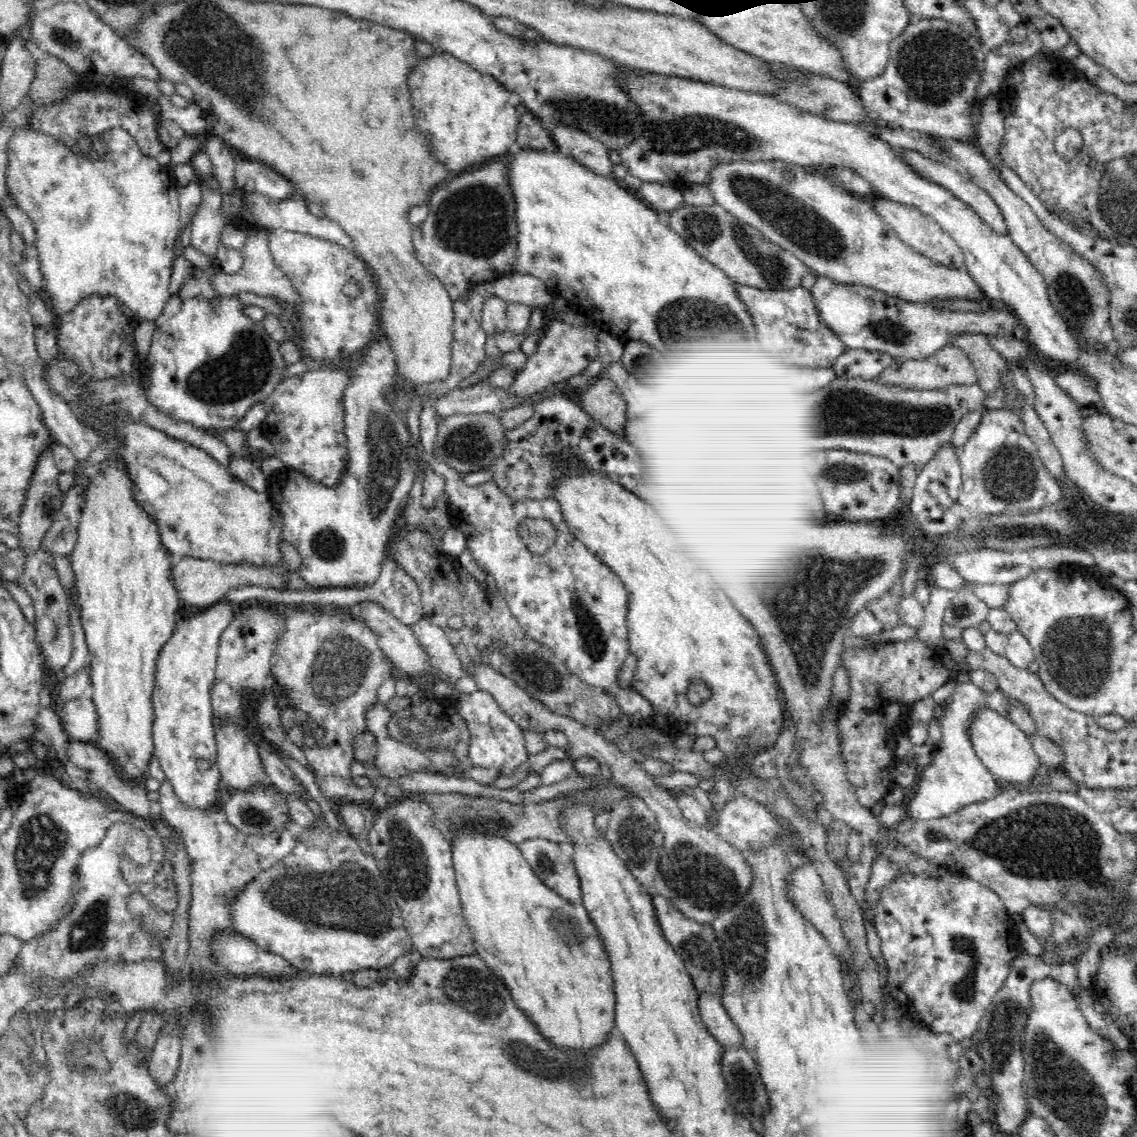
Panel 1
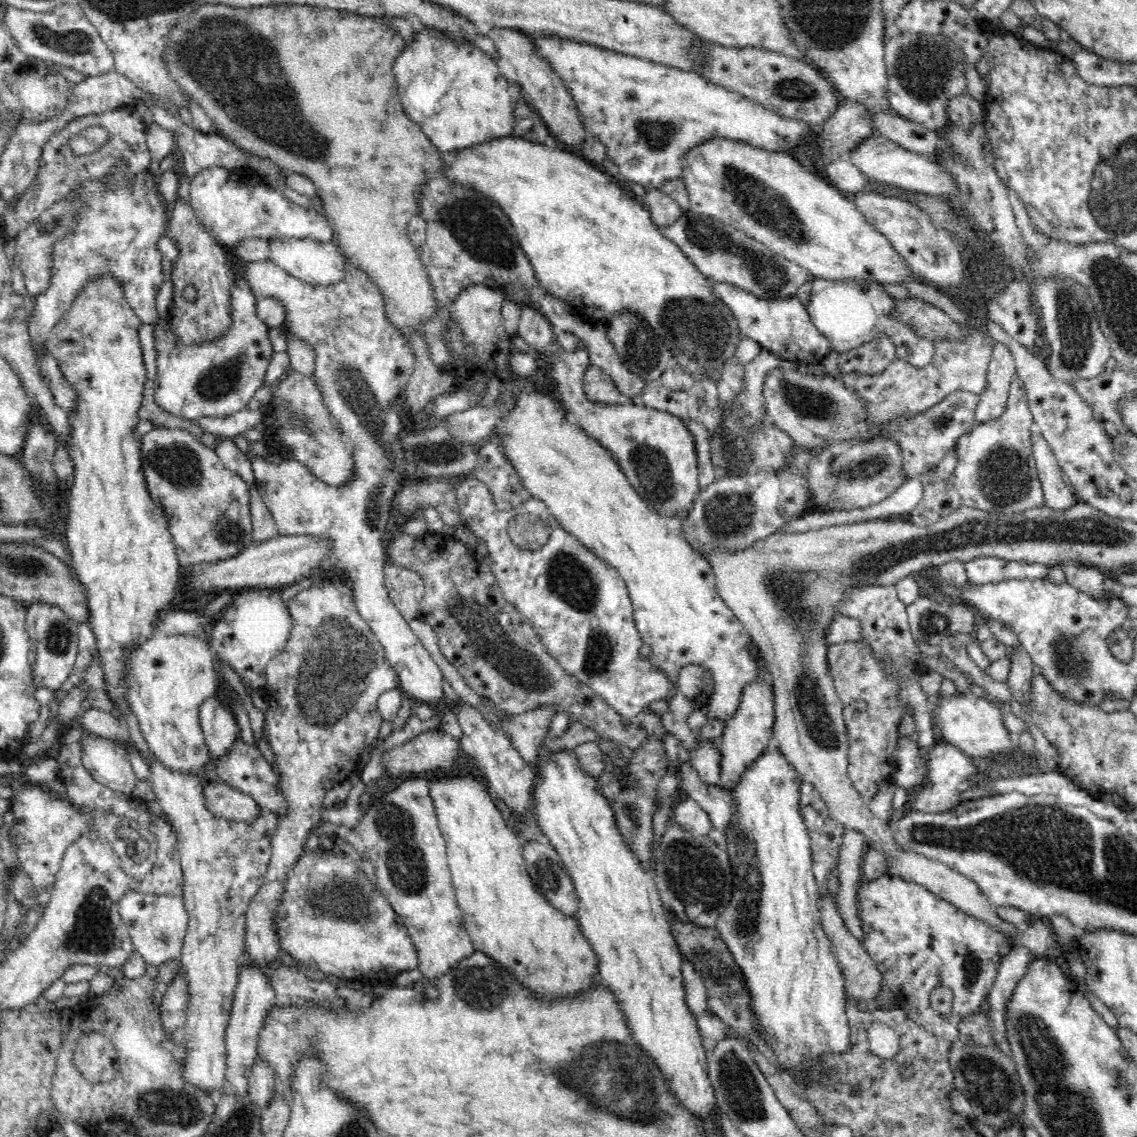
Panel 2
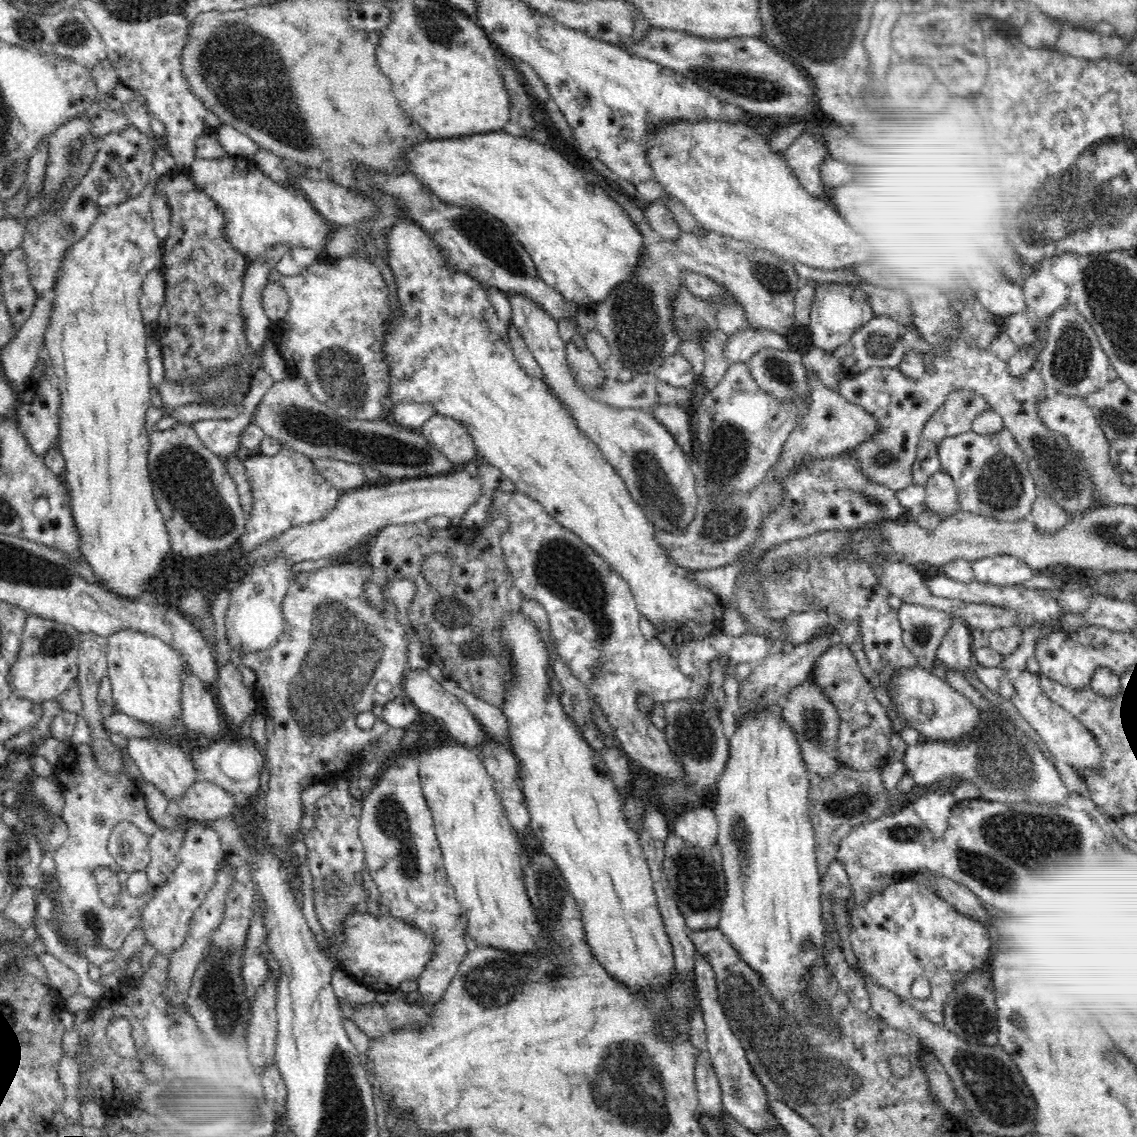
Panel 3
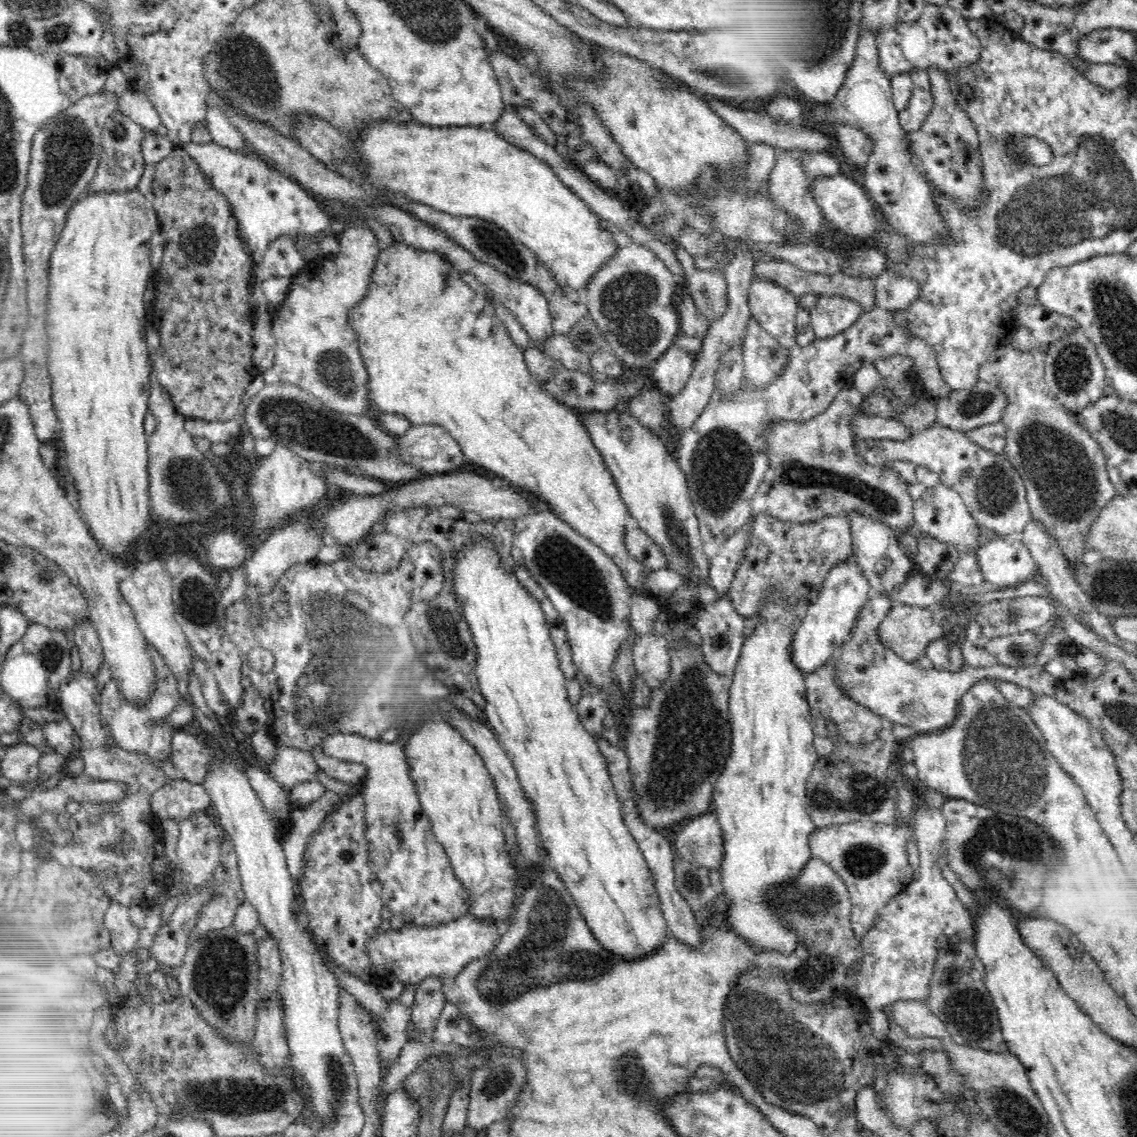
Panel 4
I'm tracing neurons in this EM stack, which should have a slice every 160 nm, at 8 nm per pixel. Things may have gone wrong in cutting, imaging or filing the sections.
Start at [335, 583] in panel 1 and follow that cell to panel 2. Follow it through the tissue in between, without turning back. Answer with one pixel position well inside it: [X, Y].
[362, 362]

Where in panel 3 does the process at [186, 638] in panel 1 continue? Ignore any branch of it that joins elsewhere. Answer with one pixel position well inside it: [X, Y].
[145, 674]

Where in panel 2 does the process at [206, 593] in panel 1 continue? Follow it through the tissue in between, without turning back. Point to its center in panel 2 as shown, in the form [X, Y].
[285, 559]

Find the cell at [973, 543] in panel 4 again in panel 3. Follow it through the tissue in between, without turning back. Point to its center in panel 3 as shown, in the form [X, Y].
[941, 498]

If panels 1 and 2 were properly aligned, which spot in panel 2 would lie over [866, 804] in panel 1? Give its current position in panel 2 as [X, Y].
[866, 804]

